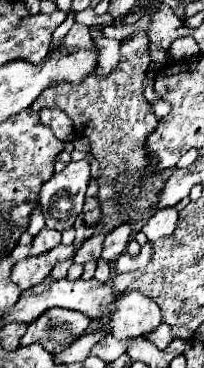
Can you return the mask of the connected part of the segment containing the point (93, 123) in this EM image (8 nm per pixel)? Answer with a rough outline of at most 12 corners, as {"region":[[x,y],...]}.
{"region":[[147,33],[121,45],[109,77],[55,85],[33,111],[65,111],[99,163],[95,229],[151,217],[171,171],[145,139]]}

